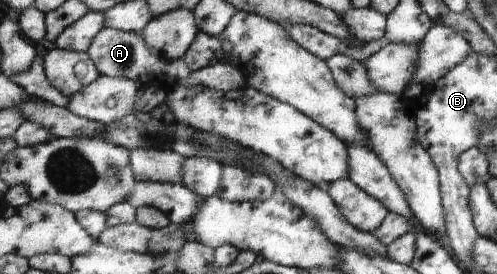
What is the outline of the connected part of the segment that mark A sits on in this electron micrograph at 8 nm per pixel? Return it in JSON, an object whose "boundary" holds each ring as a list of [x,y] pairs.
{"boundary":[[[105,27],[97,34],[87,54],[94,61],[97,72],[110,77],[125,77],[134,80],[141,89],[157,86],[164,90],[174,90],[177,86],[184,85],[190,76],[190,67],[184,59],[169,61],[146,46],[142,35],[111,27]]]}

